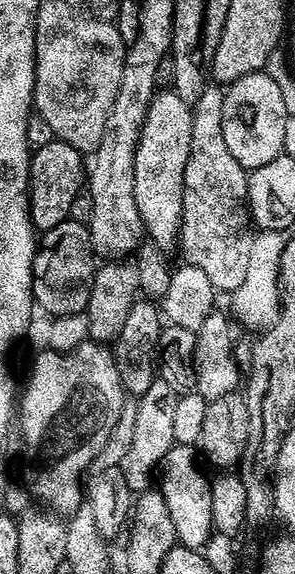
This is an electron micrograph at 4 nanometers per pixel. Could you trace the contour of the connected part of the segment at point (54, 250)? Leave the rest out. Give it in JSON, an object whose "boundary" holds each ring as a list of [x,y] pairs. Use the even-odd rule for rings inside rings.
{"boundary":[[[73,218],[63,220],[55,229],[44,232],[40,236],[37,256],[33,259],[33,302],[38,308],[41,307],[49,314],[49,317],[58,315],[70,315],[79,313],[83,315],[87,309],[87,301],[91,301],[91,289],[93,288],[93,278],[97,272],[98,264],[95,260],[93,242],[88,226]]]}

